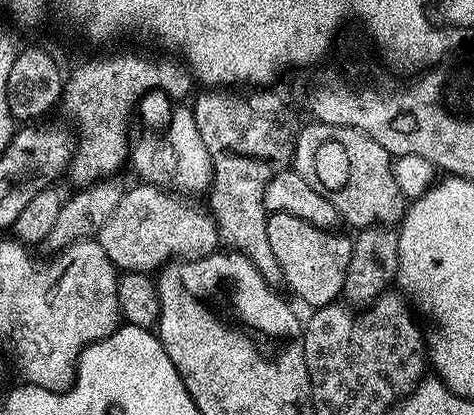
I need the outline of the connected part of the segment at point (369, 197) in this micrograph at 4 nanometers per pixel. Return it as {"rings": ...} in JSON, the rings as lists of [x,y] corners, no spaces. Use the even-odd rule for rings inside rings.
{"rings":[[[333,126],[333,132],[329,132],[329,136],[333,136],[333,140],[331,140],[333,150],[331,150],[331,154],[321,154],[321,162],[337,164],[335,180],[325,182],[325,178],[321,178],[321,182],[327,186],[333,184],[333,188],[341,188],[341,186],[347,188],[347,184],[349,184],[351,186],[349,198],[353,198],[353,200],[333,200],[329,203],[333,207],[334,213],[340,219],[342,216],[353,227],[353,230],[370,228],[378,222],[392,221],[389,220],[392,216],[400,217],[403,212],[403,197],[393,183],[391,157],[388,152],[383,150],[383,146],[379,146],[379,142],[375,142],[367,134],[354,128]],[[335,138],[345,140],[343,146],[339,142],[335,142]]]}

